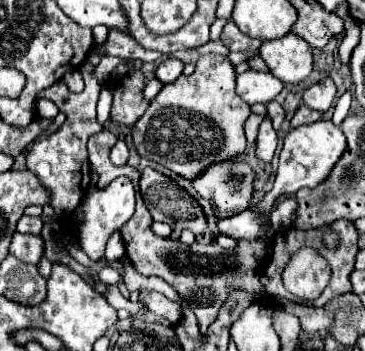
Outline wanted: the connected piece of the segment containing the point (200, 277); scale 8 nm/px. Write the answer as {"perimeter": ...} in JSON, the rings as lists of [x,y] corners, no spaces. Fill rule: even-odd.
{"perimeter":[[[136,192],[136,212],[120,228],[122,242],[126,248],[128,260],[142,276],[160,276],[176,292],[178,300],[186,302],[196,314],[202,328],[210,326],[222,304],[228,300],[230,292],[244,290],[248,294],[262,294],[264,286],[260,284],[260,272],[266,266],[266,260],[272,256],[272,236],[262,236],[256,240],[238,240],[234,256],[212,256],[212,244],[194,242],[192,246],[182,244],[180,240],[168,240],[152,232],[152,216],[144,206],[140,194]]]}

